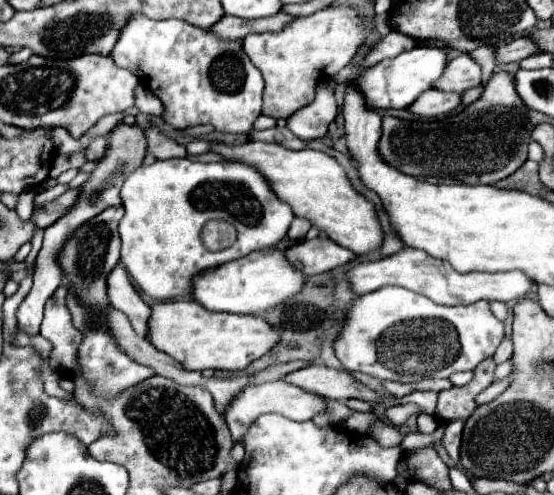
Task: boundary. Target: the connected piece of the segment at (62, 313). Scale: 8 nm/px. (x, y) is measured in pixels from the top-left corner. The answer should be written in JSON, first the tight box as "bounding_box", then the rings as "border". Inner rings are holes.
{"bounding_box":[40,284,82,376],"border":[[[62,284],[46,302],[40,334],[54,346],[50,354],[50,366],[58,372],[66,374],[72,372],[74,376],[76,368],[74,360],[78,354],[78,344],[82,340],[82,334],[72,324],[72,316],[66,308],[66,292],[68,288]]]}

